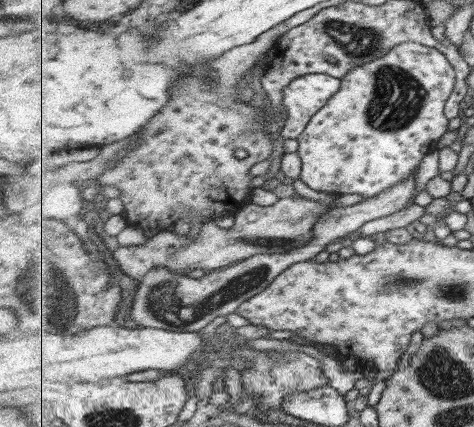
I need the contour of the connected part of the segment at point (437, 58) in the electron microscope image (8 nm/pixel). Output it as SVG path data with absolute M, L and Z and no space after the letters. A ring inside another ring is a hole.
M409 41L393 47L381 58L355 68L342 83L339 92L314 116L297 139L297 152L303 165L298 182L334 196L359 194L366 201L411 178L415 168L429 154L433 142L448 132L446 104L454 94L456 71L438 48Z

